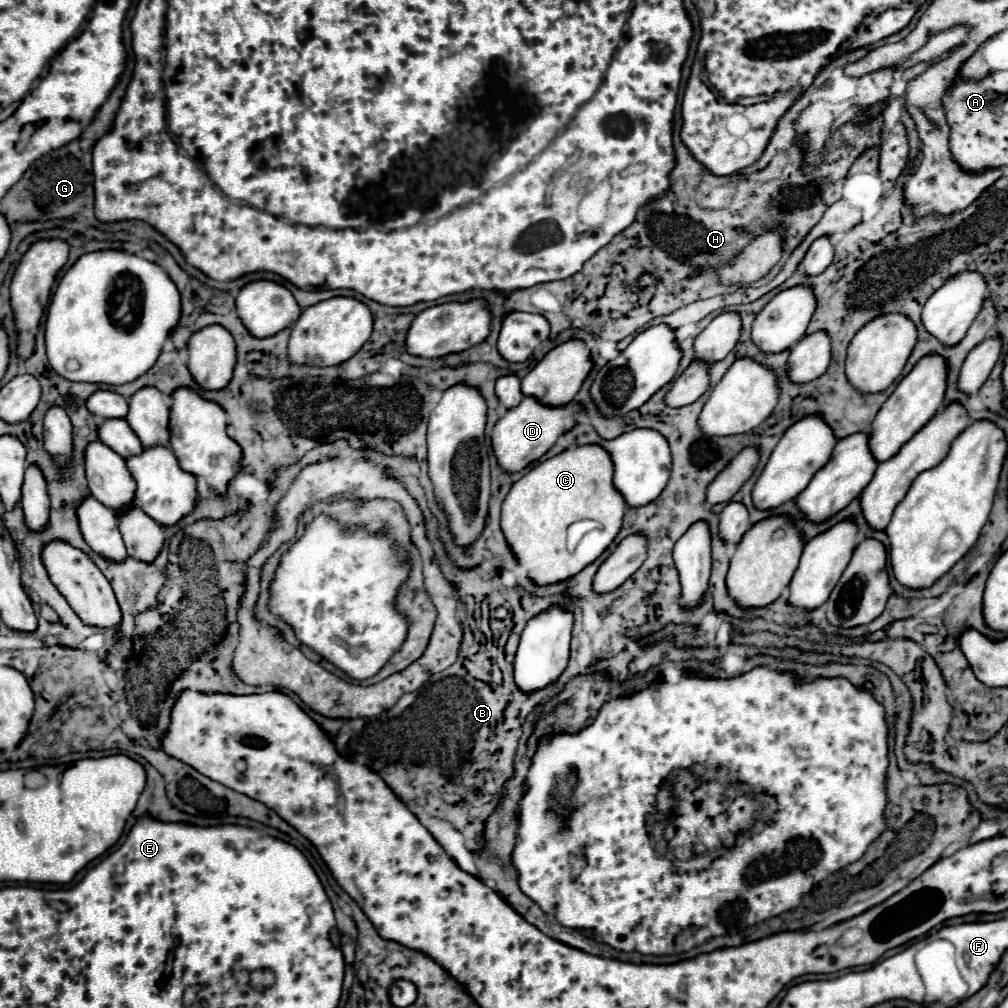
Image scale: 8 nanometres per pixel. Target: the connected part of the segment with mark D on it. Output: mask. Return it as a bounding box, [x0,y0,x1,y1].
[492,398,580,472]

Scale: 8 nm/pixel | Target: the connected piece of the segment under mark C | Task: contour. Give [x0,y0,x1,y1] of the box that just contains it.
[501,444,626,586]

